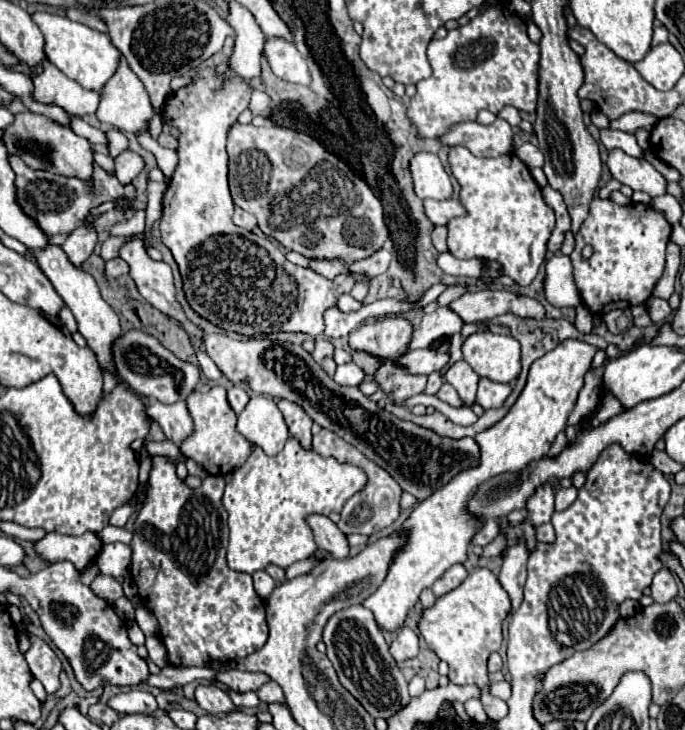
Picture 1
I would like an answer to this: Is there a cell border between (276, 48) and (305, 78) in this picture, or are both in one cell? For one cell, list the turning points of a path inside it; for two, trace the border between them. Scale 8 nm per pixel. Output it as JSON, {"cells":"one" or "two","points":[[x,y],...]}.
{"cells":"one","points":[[285,65]]}

